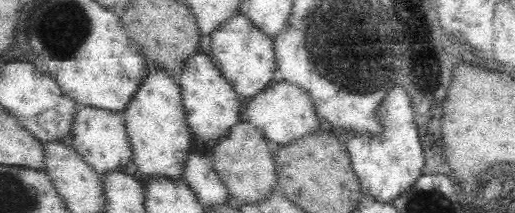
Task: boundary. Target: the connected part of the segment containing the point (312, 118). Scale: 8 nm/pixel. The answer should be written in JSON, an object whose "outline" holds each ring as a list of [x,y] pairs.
{"outline":[[[275,78],[249,98],[245,105],[245,115],[247,121],[258,127],[271,145],[291,143],[325,125],[316,115],[313,102],[302,87]]]}

